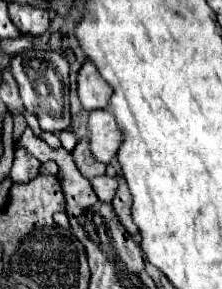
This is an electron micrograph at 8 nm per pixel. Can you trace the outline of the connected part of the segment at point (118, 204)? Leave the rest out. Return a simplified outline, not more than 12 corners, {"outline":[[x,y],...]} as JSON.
{"outline":[[119,178],[113,210],[119,222],[137,234],[131,220],[131,194],[127,182]]}

